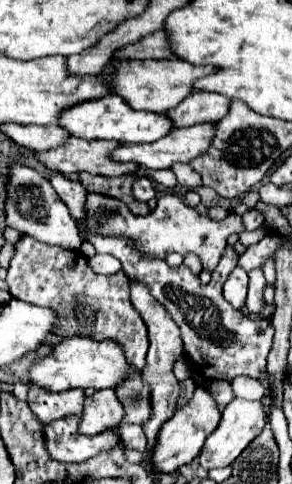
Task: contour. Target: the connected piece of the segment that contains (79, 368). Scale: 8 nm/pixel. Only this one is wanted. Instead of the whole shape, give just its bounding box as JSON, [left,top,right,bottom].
[28,337,130,393]

